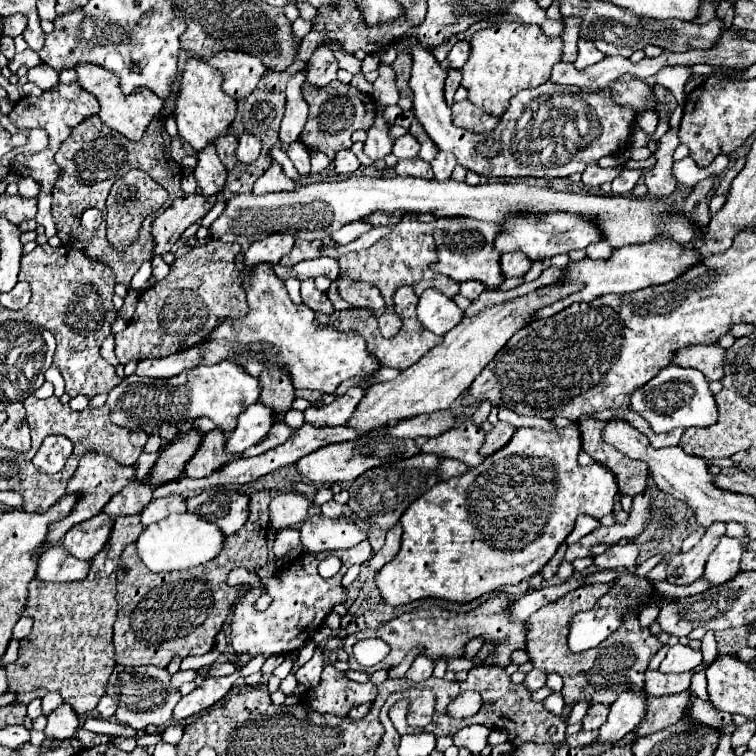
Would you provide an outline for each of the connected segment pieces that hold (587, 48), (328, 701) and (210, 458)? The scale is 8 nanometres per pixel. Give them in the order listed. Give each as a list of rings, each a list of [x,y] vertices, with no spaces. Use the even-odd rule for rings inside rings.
[[[579,40],[579,56],[575,60],[575,64],[579,66],[589,66],[589,64],[597,64],[605,58],[603,52],[599,52],[593,44],[589,44],[589,40]]]
[[[327,664],[323,668],[319,686],[315,690],[309,690],[303,702],[321,714],[329,712],[335,716],[347,716],[353,706],[373,702],[375,694],[377,688],[371,682],[353,682],[341,676],[341,672],[335,670],[331,664]]]
[[[211,430],[211,432],[201,434],[199,448],[189,458],[189,462],[185,464],[185,470],[183,470],[181,476],[203,478],[203,476],[209,476],[209,472],[215,472],[217,468],[221,468],[221,464],[225,464],[225,460],[239,458],[241,454],[223,452],[225,440],[227,438],[221,434],[221,430]]]

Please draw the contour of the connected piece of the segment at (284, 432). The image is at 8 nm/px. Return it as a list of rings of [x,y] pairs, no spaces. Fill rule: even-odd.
[[[285,422],[273,424],[273,428],[269,430],[269,434],[267,434],[259,444],[255,444],[255,446],[251,446],[251,448],[247,448],[247,450],[243,452],[243,458],[253,458],[253,456],[259,456],[259,454],[267,452],[269,448],[275,448],[277,444],[285,442],[291,434],[293,434],[293,430],[291,430]]]

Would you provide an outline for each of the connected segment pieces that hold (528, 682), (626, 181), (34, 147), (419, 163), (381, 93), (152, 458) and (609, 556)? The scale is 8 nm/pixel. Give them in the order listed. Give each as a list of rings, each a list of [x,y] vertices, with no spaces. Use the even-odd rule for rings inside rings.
[[[533,668],[533,670],[525,676],[523,684],[527,686],[527,690],[535,692],[535,690],[539,690],[539,688],[545,684],[545,676],[547,676],[547,674],[543,674],[543,672],[539,672],[539,670],[535,670],[535,668]]]
[[[623,168],[621,176],[617,176],[617,178],[611,182],[611,186],[613,186],[613,192],[611,192],[611,194],[621,196],[621,194],[633,190],[633,186],[639,182],[641,174],[643,174],[641,170],[627,170],[627,168]]]
[[[33,128],[25,132],[27,132],[27,152],[41,152],[49,146],[49,136],[43,128]]]
[[[411,158],[411,160],[399,160],[395,166],[395,172],[401,176],[413,176],[413,178],[425,178],[433,180],[433,168],[431,164],[423,162],[421,158]]]
[[[379,66],[379,78],[373,84],[373,98],[381,106],[397,104],[399,92],[397,92],[397,86],[395,86],[395,76],[393,76],[391,66]]]
[[[158,452],[153,453],[142,453],[137,462],[138,462],[138,469],[136,472],[136,478],[139,480],[144,480],[147,478],[149,472],[153,468],[157,458],[158,458]]]
[[[615,544],[615,546],[607,548],[603,554],[593,556],[593,566],[597,566],[599,570],[617,570],[617,568],[633,570],[637,554],[639,554],[639,550],[635,544],[627,544],[627,546]]]

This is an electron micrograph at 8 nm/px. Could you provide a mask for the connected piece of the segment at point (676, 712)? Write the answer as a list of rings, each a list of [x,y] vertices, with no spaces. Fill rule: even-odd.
[[[689,690],[673,694],[673,696],[659,696],[659,698],[647,696],[647,700],[645,700],[647,712],[645,712],[641,724],[633,730],[635,738],[655,734],[655,732],[675,724],[677,720],[681,720],[681,712],[687,710],[685,704],[689,704]]]

